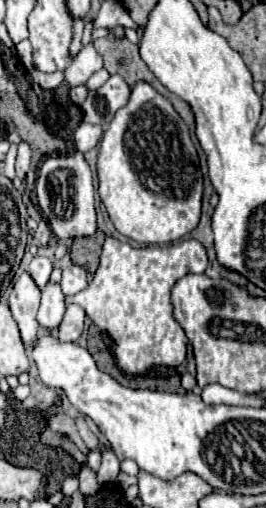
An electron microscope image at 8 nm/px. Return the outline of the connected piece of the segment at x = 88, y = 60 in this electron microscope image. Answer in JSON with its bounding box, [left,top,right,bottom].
[65,43,103,88]

